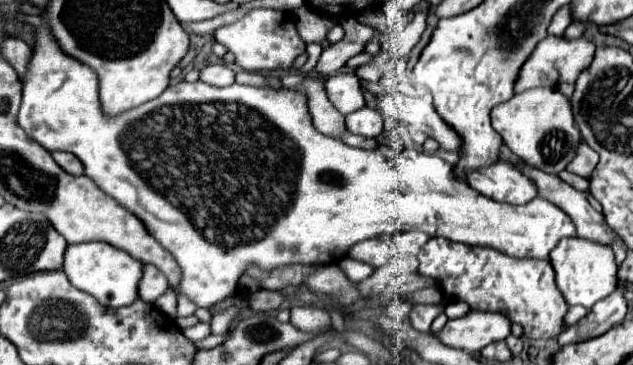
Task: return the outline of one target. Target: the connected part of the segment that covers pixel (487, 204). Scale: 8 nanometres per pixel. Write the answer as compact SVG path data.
M37 26L35 28L35 48L31 54L31 62L27 64L27 74L23 78L23 98L21 98L21 110L19 110L19 126L31 136L35 142L39 142L43 148L49 152L53 150L63 150L75 154L83 162L85 176L97 182L97 186L111 198L115 198L121 206L131 210L149 230L149 234L165 248L169 250L177 264L183 270L183 280L181 280L181 294L185 294L189 300L193 300L201 308L211 308L213 304L225 300L233 292L237 292L237 280L239 276L249 268L257 266L261 270L273 270L281 266L291 266L291 264L337 264L343 256L347 256L347 250L367 238L377 238L377 236L391 236L395 232L403 230L421 230L427 236L443 236L453 242L463 242L463 244L475 244L475 246L493 246L499 248L501 252L507 252L509 256L519 256L519 258L549 258L549 252L559 244L561 238L575 238L575 226L571 218L559 210L553 202L545 198L535 198L533 202L527 202L523 206L515 204L505 204L505 202L495 202L477 190L471 190L471 186L465 186L463 182L457 182L451 176L453 166L445 160L441 160L435 154L425 154L417 150L407 150L407 156L397 150L389 148L387 144L379 144L373 150L361 150L347 146L335 138L329 138L321 132L315 130L309 110L307 110L307 96L299 90L273 90L269 86L255 88L255 86L241 86L241 84L231 84L227 88L217 88L205 82L179 82L169 86L161 96L157 96L151 102L145 102L143 106L137 106L135 110L127 110L123 114L117 114L117 118L107 118L101 112L101 102L99 102L99 80L95 78L95 72L89 66L83 66L83 62L63 54L59 50L59 44L51 38L49 26Z

